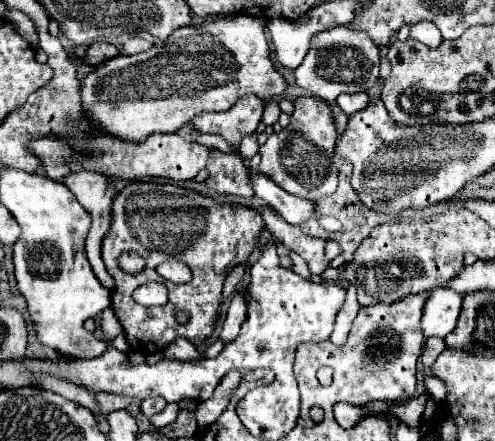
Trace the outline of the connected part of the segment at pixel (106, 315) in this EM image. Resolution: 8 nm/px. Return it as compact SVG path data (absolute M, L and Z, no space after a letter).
M106 309L102 313L102 319L100 319L100 331L102 331L102 337L104 339L114 339L122 333L122 325L118 321L118 317L114 315L112 309Z

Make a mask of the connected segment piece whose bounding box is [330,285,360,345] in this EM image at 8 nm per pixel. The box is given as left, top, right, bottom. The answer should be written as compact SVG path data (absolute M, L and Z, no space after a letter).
M349 285L346 291L346 301L344 301L344 307L338 311L338 317L336 317L336 323L334 323L334 331L332 331L332 337L330 341L340 345L346 335L348 335L348 329L352 325L352 321L356 318L358 314L358 299L357 291L354 285Z

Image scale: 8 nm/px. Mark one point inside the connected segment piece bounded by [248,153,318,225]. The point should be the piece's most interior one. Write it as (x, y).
(293, 210)

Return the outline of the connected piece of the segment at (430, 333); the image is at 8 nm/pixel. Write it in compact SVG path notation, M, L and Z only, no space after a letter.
M438 287L432 289L422 309L422 333L424 337L446 337L454 331L460 317L462 295L454 289Z

